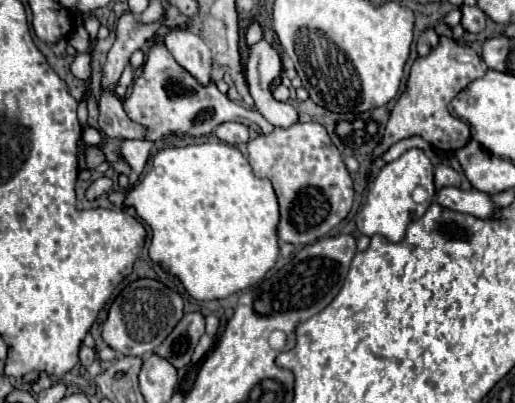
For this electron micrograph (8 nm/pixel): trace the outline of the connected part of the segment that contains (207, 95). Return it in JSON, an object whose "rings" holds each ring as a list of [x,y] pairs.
{"rings":[[[162,42],[152,44],[146,52],[142,74],[134,80],[132,92],[124,100],[124,110],[130,120],[146,128],[146,140],[150,142],[166,140],[168,136],[208,136],[222,122],[240,122],[258,134],[270,134],[274,130],[274,126],[268,124],[258,110],[248,110],[228,100],[228,96],[218,90],[214,80],[210,80],[206,86],[200,84],[192,74],[180,68]]]}

